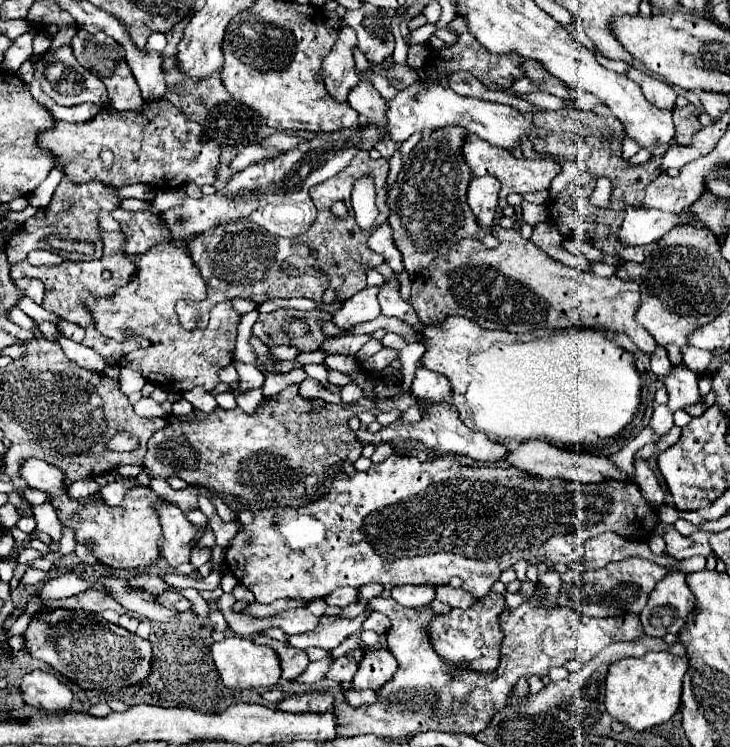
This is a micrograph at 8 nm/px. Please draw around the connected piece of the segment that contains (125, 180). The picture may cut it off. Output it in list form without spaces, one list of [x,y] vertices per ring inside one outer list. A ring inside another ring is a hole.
[[[165,98],[161,102],[145,102],[141,112],[119,112],[109,106],[109,108],[103,108],[89,122],[71,124],[71,122],[63,122],[57,118],[53,118],[53,122],[55,122],[53,128],[37,134],[37,142],[41,148],[45,148],[49,154],[53,154],[53,158],[57,158],[57,166],[63,168],[67,180],[73,184],[83,184],[87,180],[101,180],[111,186],[127,186],[127,184],[145,182],[145,184],[153,184],[155,188],[163,190],[165,186],[179,188],[187,182],[195,182],[197,186],[215,182],[215,172],[219,166],[219,144],[215,144],[213,140],[207,140],[203,136],[203,128],[197,122],[189,122],[181,114],[181,110],[175,108]],[[103,146],[111,148],[115,154],[115,162],[113,162],[111,170],[105,170],[101,166],[99,154],[101,154]]]

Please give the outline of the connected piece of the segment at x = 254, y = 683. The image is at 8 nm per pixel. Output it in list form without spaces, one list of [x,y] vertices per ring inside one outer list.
[[[229,636],[223,642],[213,642],[211,656],[217,666],[217,672],[227,688],[243,690],[243,688],[259,688],[259,686],[275,686],[281,678],[281,666],[277,654],[269,646],[257,646],[249,638]]]

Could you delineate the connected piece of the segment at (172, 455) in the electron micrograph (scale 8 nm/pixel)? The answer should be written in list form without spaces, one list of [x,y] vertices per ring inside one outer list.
[[[299,384],[287,386],[271,398],[263,398],[253,414],[247,414],[241,408],[215,408],[207,418],[199,410],[193,410],[187,416],[167,416],[167,426],[163,430],[157,430],[147,442],[143,466],[149,478],[169,478],[177,474],[187,484],[203,486],[209,488],[209,492],[217,494],[223,492],[229,496],[237,496],[241,502],[253,506],[265,504],[267,508],[273,506],[273,502],[275,506],[295,506],[295,502],[305,504],[317,500],[317,494],[323,496],[327,492],[325,488],[333,466],[339,466],[339,460],[355,462],[361,456],[363,444],[359,440],[353,440],[353,432],[349,430],[347,420],[364,409],[357,405],[339,410],[339,406],[335,404],[313,408],[311,402],[307,398],[299,398],[297,392]]]

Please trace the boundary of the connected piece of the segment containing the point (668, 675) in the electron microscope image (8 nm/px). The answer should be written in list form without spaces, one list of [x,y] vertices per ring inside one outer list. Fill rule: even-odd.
[[[647,652],[639,658],[617,660],[609,666],[605,678],[607,712],[631,730],[647,730],[667,722],[681,704],[681,684],[687,670],[687,658],[671,652]]]

